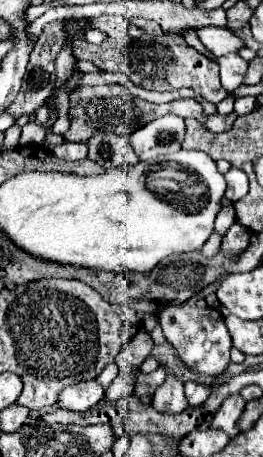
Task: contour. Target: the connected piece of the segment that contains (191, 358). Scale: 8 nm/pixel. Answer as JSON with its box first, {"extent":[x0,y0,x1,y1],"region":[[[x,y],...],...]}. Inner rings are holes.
{"extent":[158,304,232,378],"region":[[[190,304],[168,306],[158,314],[158,318],[166,340],[178,352],[180,360],[190,372],[204,378],[216,378],[228,368],[232,338],[224,326],[222,314],[216,308],[198,308]]]}

